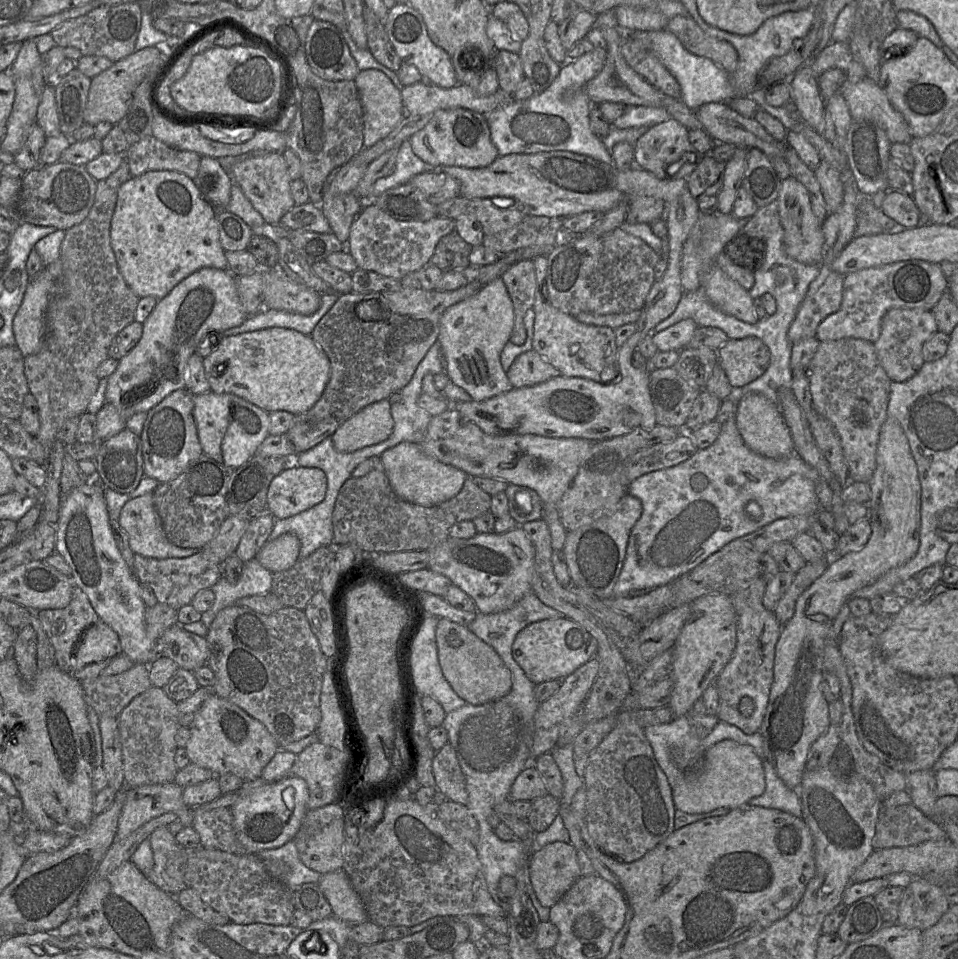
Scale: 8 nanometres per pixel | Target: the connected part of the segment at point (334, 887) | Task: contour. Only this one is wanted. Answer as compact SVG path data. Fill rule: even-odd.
M343 869L321 876L319 887L338 919L350 924L361 924L368 919L364 905Z

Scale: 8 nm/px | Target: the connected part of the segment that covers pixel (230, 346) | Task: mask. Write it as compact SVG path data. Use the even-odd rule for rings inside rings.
M272 327L238 335L225 336L217 348L203 359L210 390L239 396L271 413L283 410L298 415L306 412L320 399L330 375L330 362L310 335L282 327Z

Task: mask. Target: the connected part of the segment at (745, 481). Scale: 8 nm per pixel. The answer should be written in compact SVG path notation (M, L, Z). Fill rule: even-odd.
M734 412L724 422L711 446L698 449L692 457L678 465L641 475L628 485L627 493L642 503L642 514L630 532L626 557L614 586L613 597L642 595L673 583L731 541L781 518L817 514L824 525L834 529L831 510L820 508L816 494L819 481L819 472L798 454L773 459L749 449L737 428Z

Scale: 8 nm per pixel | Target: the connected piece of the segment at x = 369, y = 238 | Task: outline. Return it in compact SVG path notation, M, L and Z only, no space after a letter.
M369 201L350 227L347 247L358 269L401 280L427 264L439 240L454 229L455 221L442 216L427 221L397 220Z

